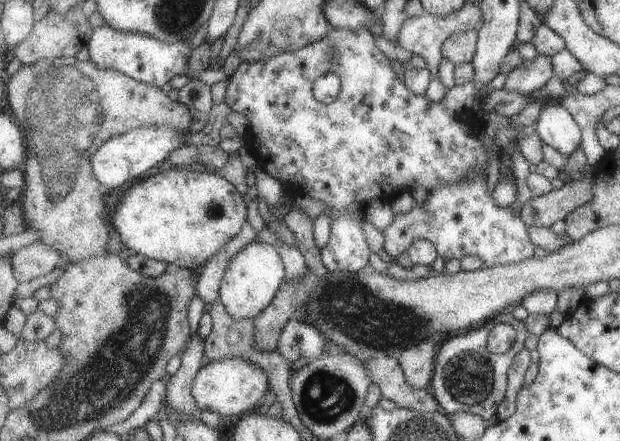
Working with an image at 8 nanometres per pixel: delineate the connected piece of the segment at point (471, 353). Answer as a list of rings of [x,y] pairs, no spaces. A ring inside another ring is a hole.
[[[499,313],[485,323],[470,328],[462,335],[443,339],[430,387],[441,405],[441,410],[447,415],[457,412],[472,413],[484,417],[487,421],[497,416],[500,403],[507,397],[508,377],[511,366],[514,365],[514,357],[526,347],[529,334],[523,320],[515,319],[512,314]],[[501,322],[507,322],[516,327],[518,338],[515,347],[507,353],[494,354],[488,348],[489,336],[492,329]]]

